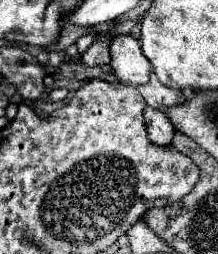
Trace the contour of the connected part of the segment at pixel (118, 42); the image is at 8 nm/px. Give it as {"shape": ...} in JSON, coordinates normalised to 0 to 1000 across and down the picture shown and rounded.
{"shape":[[[601,134],[528,142],[509,157],[509,260],[573,331],[665,331],[693,291],[683,236],[647,205],[647,173]]]}

